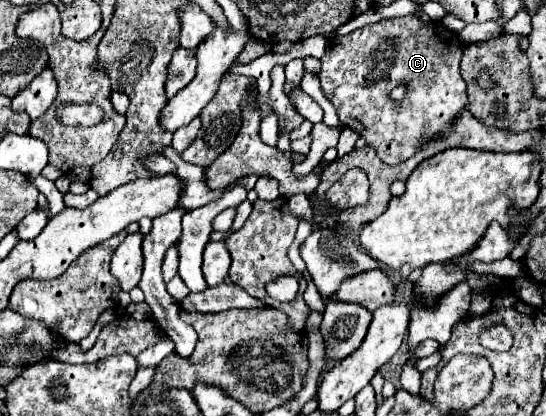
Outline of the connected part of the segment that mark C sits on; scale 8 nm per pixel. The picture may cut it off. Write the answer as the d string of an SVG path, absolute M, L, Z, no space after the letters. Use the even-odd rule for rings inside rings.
M402 16L380 20L346 36L332 38L326 44L326 54L320 60L322 66L318 78L324 96L336 106L340 122L344 126L356 128L358 134L364 136L366 142L376 150L380 160L392 166L418 154L426 142L444 138L444 134L452 132L456 118L468 108L466 82L460 72L460 58L462 44L458 40L458 34L440 26L438 22L430 22L426 26L416 16ZM400 82L408 84L408 100L404 100L404 104L392 104L388 92Z

